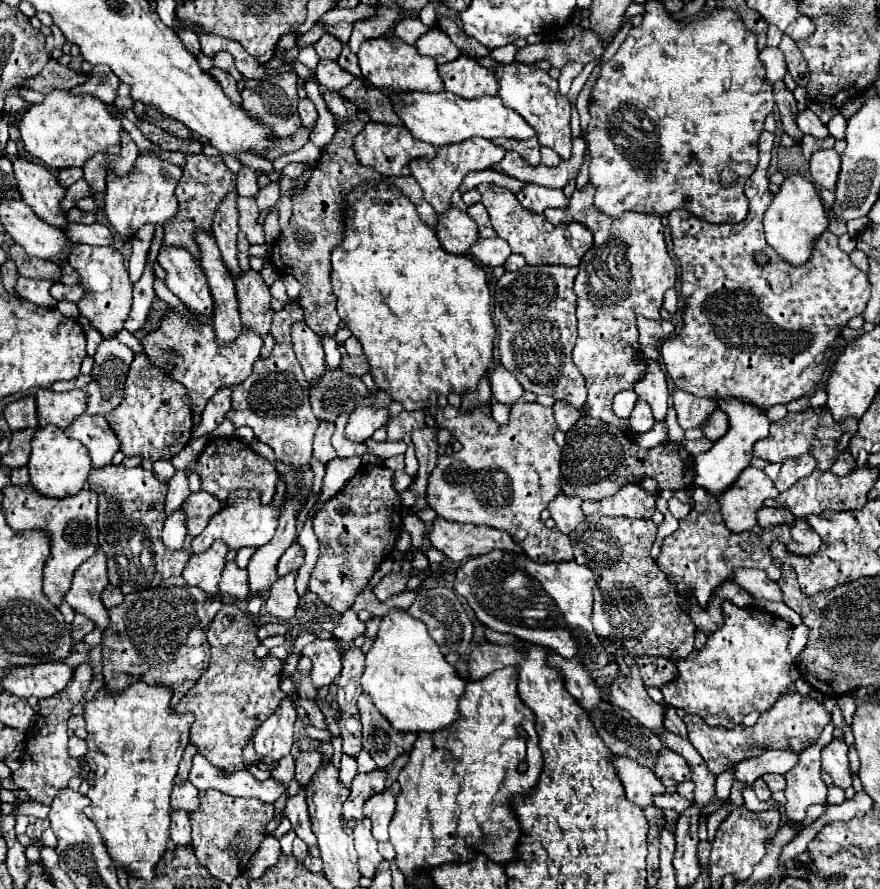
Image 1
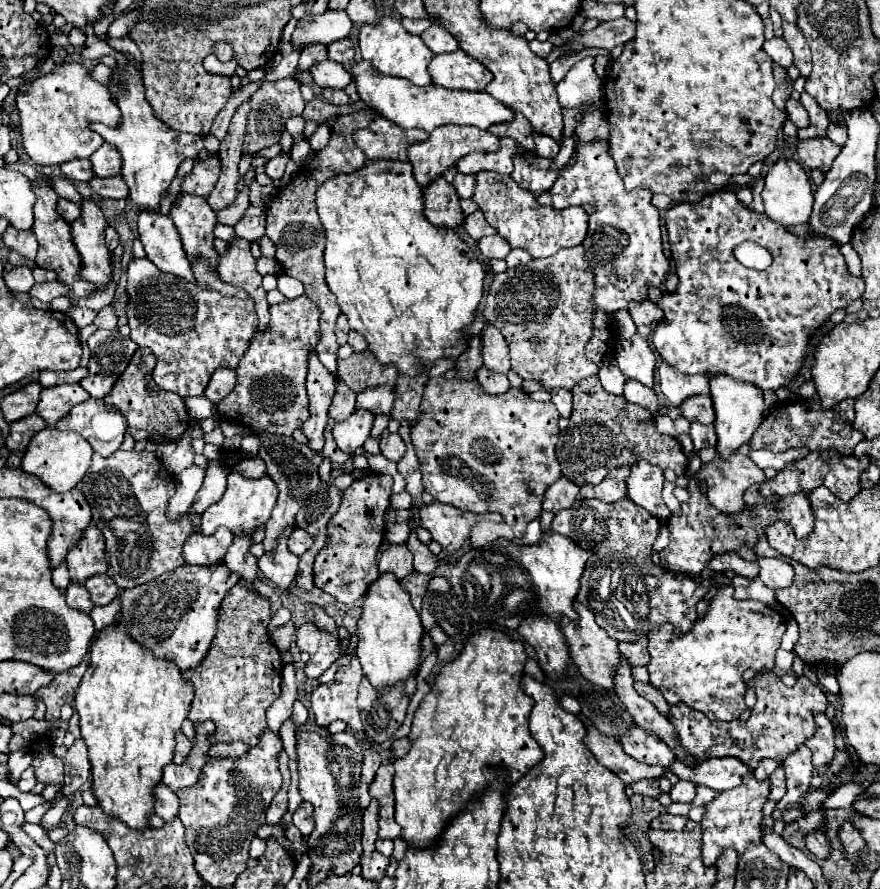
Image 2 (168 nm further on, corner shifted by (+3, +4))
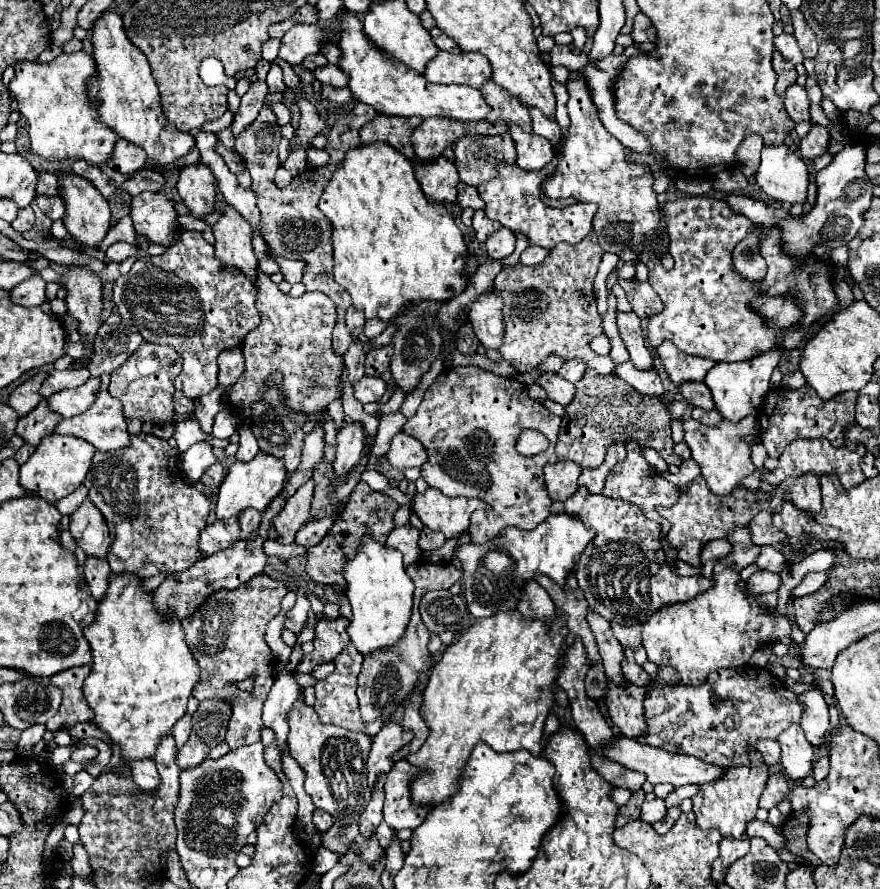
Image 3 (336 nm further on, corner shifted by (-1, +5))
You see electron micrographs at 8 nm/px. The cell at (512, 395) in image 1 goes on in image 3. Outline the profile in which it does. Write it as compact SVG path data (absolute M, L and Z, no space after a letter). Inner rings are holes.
M494 293L482 295L472 307L470 307L470 323L474 327L476 337L486 349L498 351L498 347L504 343L504 321L500 305L502 299Z

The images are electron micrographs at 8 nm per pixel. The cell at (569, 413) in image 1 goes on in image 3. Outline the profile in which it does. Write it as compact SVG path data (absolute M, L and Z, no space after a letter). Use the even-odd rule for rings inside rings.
M548 373L542 377L540 385L546 389L548 393L548 399L552 399L554 403L560 403L560 405L568 405L568 401L572 401L572 393L574 393L574 385L564 381L562 377L554 375L554 373Z

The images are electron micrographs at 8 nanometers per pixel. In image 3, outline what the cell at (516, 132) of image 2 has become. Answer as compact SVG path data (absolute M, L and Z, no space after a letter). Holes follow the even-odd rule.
M488 81L480 93L484 95L486 103L492 109L492 113L488 115L488 121L504 121L504 123L514 123L520 129L524 129L526 133L532 131L532 119L528 115L528 109L520 105L520 101L516 97L512 97L506 89L498 87L494 81Z

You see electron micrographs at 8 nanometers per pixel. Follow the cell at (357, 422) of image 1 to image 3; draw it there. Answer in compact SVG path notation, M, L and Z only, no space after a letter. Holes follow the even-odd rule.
M352 421L346 423L338 435L336 435L336 461L334 461L334 473L338 477L346 477L346 473L362 459L364 455L364 439L366 429L364 423Z

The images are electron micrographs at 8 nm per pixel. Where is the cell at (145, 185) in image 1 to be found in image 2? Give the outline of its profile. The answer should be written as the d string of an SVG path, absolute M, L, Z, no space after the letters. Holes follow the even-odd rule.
M124 52L124 56L126 56L126 66L122 68L116 64L116 68L110 74L110 82L108 82L110 94L122 112L122 120L114 128L100 124L100 122L92 122L90 128L102 134L106 142L112 142L120 150L120 156L124 158L122 176L128 182L130 200L136 202L140 210L154 210L158 208L162 194L174 180L178 166L188 158L196 160L198 154L204 150L204 140L196 134L176 132L154 116L152 106L144 98L146 88L142 82L142 72L136 68L132 54Z

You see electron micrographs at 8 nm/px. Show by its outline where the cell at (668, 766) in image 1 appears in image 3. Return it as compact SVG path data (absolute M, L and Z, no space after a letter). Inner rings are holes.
M608 681L608 687L610 691L606 695L606 703L612 723L620 729L622 737L638 741L640 737L644 737L646 729L644 705L642 705L646 691L632 683L628 685L628 689L622 689Z

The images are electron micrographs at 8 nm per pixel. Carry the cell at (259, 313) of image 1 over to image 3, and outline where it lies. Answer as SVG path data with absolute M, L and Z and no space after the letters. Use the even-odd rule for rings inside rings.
M226 207L222 219L214 225L214 249L216 259L232 269L244 273L256 285L258 259L252 251L252 227L250 223L234 209Z

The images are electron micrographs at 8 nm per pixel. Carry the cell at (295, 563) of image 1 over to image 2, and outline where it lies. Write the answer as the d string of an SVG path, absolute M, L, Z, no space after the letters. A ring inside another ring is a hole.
M296 528L288 538L288 550L294 552L296 556L302 556L312 544L314 544L314 538L306 530L300 530L300 528Z

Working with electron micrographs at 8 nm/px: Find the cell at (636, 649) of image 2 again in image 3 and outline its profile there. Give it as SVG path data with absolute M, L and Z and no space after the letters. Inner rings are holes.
M612 623L612 629L614 629L614 637L628 649L636 651L642 647L642 637L640 637L640 625L636 627L622 627L618 623Z

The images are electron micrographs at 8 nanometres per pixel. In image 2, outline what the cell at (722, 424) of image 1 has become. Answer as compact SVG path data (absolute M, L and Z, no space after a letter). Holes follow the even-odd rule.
M704 394L690 396L680 404L680 410L682 410L682 416L688 418L690 422L714 424L714 406L710 396L704 396Z

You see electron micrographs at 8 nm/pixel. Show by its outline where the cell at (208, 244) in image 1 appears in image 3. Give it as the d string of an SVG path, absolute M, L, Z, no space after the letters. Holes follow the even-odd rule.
M188 165L182 167L178 179L180 201L188 207L188 215L196 219L204 219L214 211L214 175L204 165Z

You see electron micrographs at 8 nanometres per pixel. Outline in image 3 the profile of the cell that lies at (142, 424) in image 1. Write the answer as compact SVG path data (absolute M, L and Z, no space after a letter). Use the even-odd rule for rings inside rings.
M142 343L132 357L118 367L110 377L110 395L116 397L128 419L140 419L142 423L166 423L174 416L174 377L180 373L180 355L170 345Z

